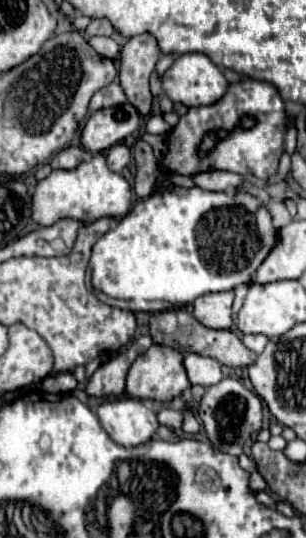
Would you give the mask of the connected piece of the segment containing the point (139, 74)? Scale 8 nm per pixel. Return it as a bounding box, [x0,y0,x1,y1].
[120,33,160,115]

